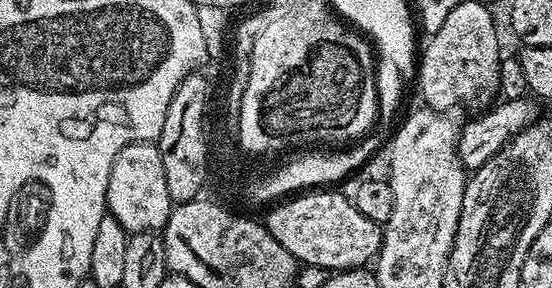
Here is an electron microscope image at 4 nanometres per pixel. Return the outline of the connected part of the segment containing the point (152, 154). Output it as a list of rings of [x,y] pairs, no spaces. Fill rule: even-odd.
[[[155,142],[131,143],[114,157],[110,181],[106,189],[107,214],[117,219],[122,229],[159,232],[166,225],[174,206],[170,189],[166,189],[166,169],[162,166],[162,153]]]

